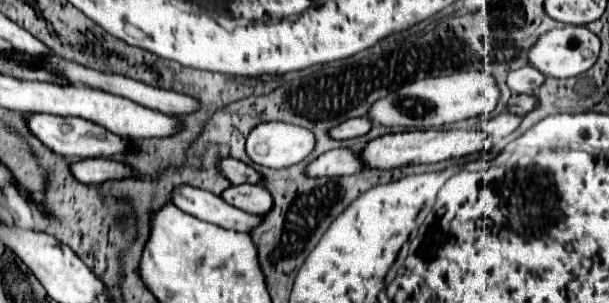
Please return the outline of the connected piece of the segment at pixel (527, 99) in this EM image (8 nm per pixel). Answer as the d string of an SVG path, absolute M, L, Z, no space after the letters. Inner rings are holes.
M512 93L510 101L508 101L508 113L516 113L516 115L526 115L530 113L534 107L536 107L536 97L534 95L518 95L518 93Z

